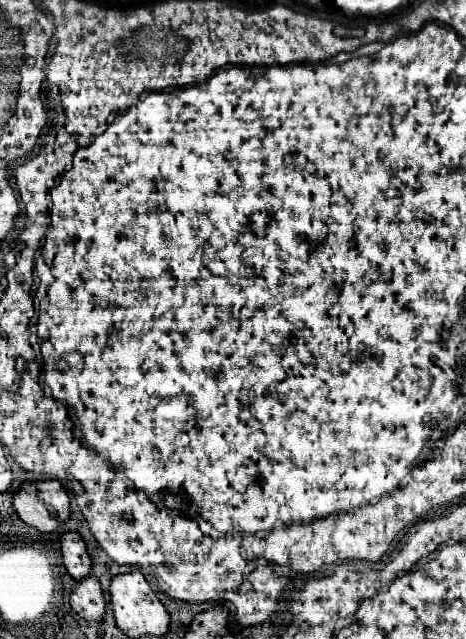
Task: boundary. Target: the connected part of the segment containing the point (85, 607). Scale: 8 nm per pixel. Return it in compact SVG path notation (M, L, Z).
M97 577L81 579L75 585L69 603L79 617L83 617L87 621L101 619L105 613L105 599L103 599L103 591L101 591Z

